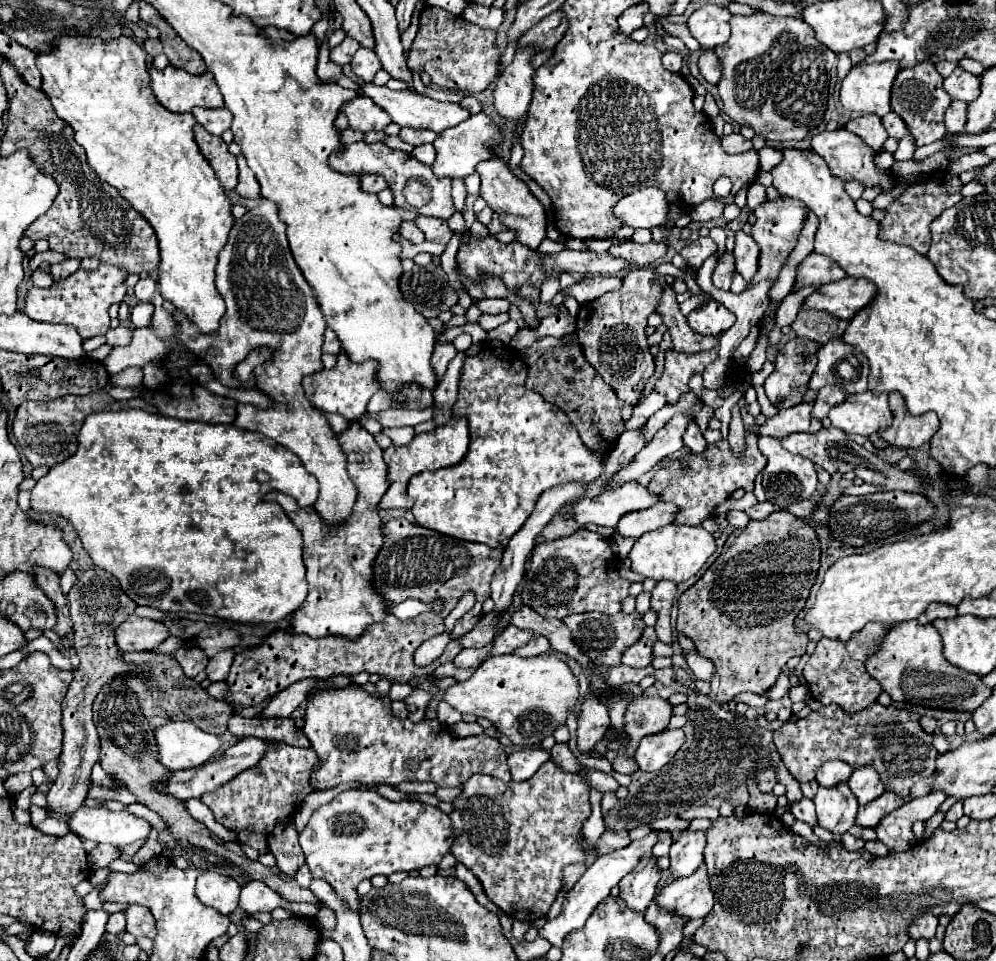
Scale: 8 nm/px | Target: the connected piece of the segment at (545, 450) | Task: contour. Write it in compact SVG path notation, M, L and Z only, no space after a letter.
M483 344L475 360L465 358L459 378L459 398L453 406L453 414L457 418L463 416L469 422L471 442L465 458L451 468L441 468L435 472L423 472L419 476L413 476L407 486L407 494L415 500L411 512L423 528L431 528L459 540L481 542L491 548L507 544L507 540L529 518L537 502L537 496L543 490L571 480L577 482L597 480L599 474L603 474L609 456L607 450L591 452L591 448L587 448L581 442L575 426L561 408L555 408L547 400L543 400L543 396L539 396L537 392L527 392L525 360L517 356L511 360L511 356L505 355L519 355L519 352L510 347L503 347L505 348L497 353L495 346Z

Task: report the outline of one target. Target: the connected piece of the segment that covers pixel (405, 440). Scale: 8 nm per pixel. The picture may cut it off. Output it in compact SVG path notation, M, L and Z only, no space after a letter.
M383 428L383 434L389 436L393 440L393 444L397 444L397 446L409 444L415 436L415 432L411 432L411 428Z

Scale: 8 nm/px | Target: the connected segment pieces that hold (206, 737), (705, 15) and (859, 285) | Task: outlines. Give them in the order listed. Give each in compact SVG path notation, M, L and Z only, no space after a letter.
M171 722L155 730L159 744L157 760L171 770L199 768L207 760L215 760L221 740L215 734L199 730L191 722Z
M705 4L689 16L687 26L703 50L713 50L729 40L729 18L731 12L727 8Z
M843 278L823 284L803 300L803 308L825 310L839 320L849 320L857 310L867 306L875 296L875 286L869 280Z

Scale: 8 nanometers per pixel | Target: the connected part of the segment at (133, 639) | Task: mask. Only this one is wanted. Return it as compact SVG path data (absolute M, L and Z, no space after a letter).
M135 614L127 616L127 620L115 630L119 650L151 650L169 636L171 634L163 622L139 618Z

